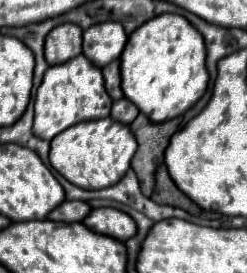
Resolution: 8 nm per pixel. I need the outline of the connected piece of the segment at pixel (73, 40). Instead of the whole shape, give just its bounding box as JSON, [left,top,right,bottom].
[45,23,83,65]

